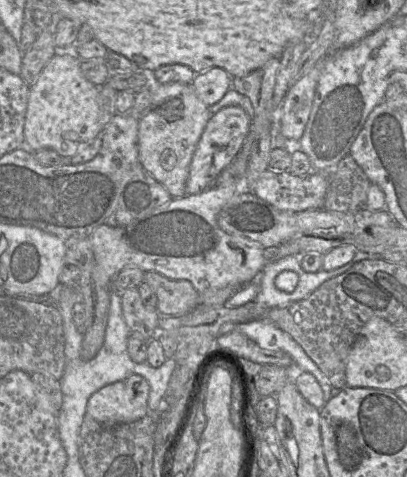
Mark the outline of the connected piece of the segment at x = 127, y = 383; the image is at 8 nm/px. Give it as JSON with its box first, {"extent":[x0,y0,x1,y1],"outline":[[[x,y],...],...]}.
{"extent":[86,374,149,426],"outline":[[[134,374],[93,393],[88,400],[86,413],[106,426],[136,421],[149,413],[149,392],[148,381]]]}

